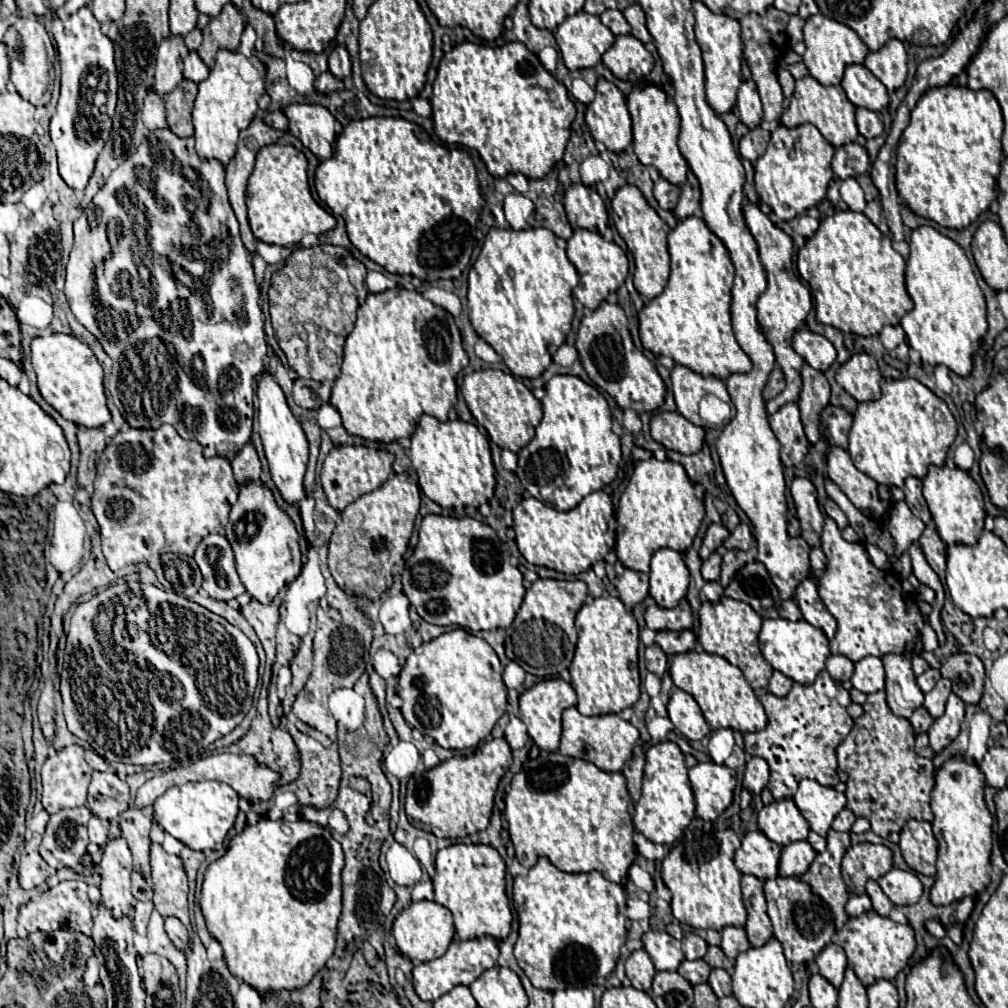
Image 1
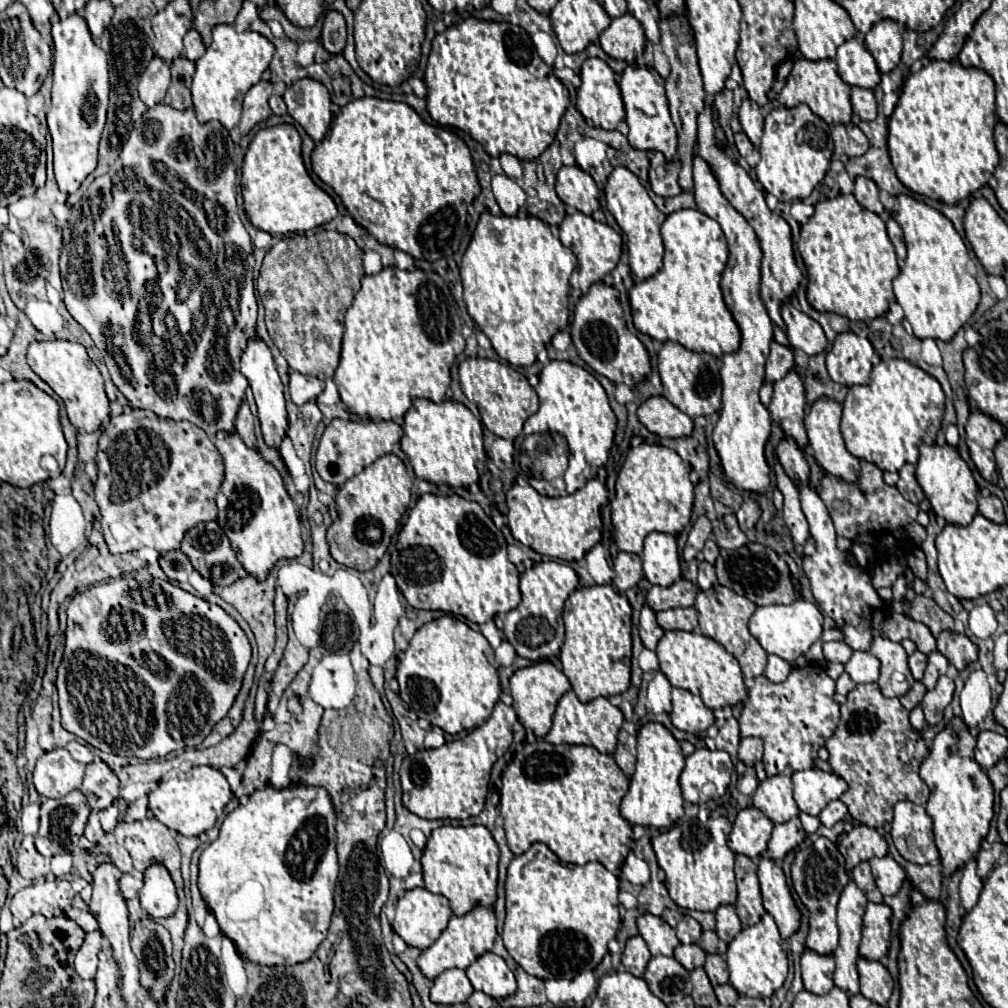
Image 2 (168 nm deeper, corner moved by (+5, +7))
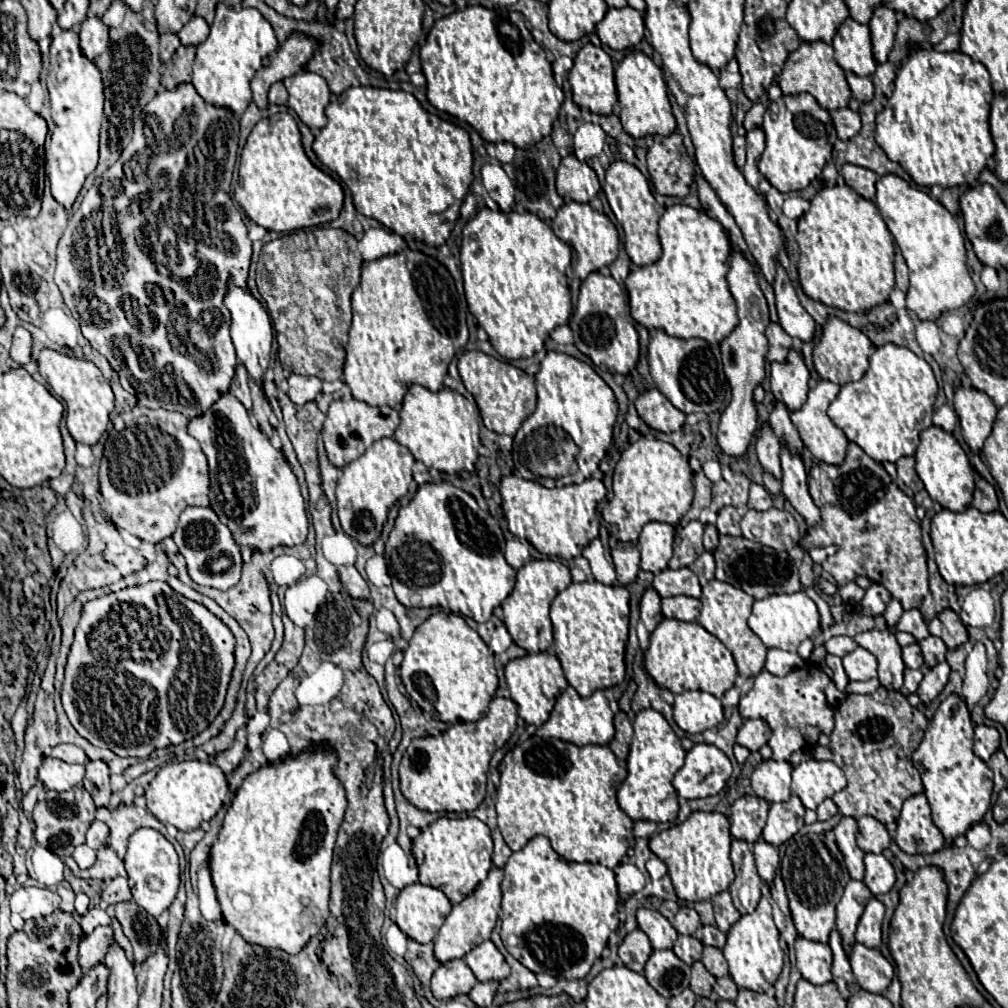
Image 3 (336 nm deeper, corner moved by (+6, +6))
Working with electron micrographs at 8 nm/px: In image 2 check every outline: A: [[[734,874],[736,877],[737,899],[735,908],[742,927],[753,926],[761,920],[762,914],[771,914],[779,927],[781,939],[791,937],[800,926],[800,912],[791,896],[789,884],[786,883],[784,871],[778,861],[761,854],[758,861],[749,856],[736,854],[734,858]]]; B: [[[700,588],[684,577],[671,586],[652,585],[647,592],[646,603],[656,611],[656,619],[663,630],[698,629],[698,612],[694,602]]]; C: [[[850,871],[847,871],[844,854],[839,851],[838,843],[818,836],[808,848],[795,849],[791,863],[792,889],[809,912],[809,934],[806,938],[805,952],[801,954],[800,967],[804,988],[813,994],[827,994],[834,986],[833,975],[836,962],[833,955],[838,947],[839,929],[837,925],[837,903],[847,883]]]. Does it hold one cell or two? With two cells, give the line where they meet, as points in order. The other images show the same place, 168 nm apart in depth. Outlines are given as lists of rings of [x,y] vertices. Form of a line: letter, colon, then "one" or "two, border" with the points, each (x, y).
A: two, border (757, 862), (756, 876), (761, 893), (762, 906), (766, 910)
B: two, border (693, 606), (669, 607), (656, 612)
C: two, border (807, 948), (813, 949), (818, 953), (832, 954)

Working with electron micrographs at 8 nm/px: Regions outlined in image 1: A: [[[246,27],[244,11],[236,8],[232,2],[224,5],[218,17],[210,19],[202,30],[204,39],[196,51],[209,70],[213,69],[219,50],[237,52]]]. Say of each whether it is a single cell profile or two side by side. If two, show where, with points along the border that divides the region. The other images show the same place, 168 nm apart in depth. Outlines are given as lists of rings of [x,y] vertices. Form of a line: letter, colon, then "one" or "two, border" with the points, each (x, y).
A: one

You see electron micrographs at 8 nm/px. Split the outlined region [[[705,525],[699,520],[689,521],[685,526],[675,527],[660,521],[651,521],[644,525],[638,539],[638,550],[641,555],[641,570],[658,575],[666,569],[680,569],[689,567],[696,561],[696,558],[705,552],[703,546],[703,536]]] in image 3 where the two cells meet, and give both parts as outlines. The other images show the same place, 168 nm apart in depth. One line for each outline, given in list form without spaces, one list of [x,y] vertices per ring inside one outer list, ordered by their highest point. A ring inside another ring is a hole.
[[[692,520],[685,526],[676,527],[673,557],[668,563],[669,569],[689,567],[702,552],[705,552],[704,531],[705,525],[702,525],[699,520]]]
[[[651,521],[644,525],[638,539],[641,555],[641,570],[658,575],[669,569],[668,563],[673,557],[676,527],[660,521]]]

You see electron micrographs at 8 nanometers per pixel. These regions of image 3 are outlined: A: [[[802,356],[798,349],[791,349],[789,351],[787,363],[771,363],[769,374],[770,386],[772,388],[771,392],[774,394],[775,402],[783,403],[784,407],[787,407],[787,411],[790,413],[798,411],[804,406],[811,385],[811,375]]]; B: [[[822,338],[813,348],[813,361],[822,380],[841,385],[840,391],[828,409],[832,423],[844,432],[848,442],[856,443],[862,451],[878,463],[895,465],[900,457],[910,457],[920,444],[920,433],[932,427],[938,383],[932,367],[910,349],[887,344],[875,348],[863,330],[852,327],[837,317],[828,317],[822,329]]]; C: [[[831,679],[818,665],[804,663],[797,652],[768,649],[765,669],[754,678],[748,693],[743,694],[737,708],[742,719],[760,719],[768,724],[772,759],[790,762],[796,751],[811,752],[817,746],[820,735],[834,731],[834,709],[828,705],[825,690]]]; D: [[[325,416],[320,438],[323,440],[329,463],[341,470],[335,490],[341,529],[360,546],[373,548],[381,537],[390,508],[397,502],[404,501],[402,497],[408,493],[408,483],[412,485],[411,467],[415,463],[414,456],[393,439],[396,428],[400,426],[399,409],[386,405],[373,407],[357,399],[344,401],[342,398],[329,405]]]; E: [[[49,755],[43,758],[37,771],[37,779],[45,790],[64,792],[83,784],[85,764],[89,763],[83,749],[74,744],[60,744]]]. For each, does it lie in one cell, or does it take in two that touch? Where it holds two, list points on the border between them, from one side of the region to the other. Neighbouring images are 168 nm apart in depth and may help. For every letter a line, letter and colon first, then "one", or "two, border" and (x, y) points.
A: one
B: two, border (875, 348), (868, 357), (868, 368), (863, 375), (858, 380), (848, 381), (841, 385)
C: two, border (804, 664), (791, 670), (784, 676), (778, 676), (765, 670)
D: two, border (392, 438), (377, 439), (359, 457), (341, 470)
E: two, border (50, 756), (65, 762), (84, 765)

